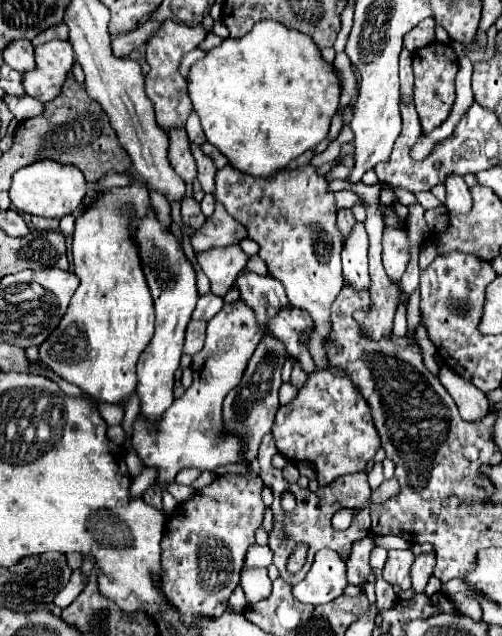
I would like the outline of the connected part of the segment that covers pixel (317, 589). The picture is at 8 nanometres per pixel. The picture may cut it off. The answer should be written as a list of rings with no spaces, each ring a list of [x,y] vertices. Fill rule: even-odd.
[[[319,550],[307,576],[293,586],[293,596],[303,604],[325,604],[347,588],[345,562],[333,550]]]

